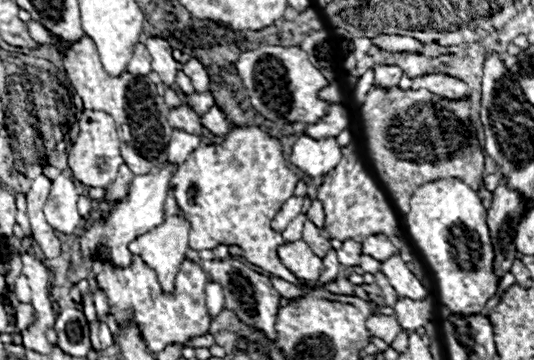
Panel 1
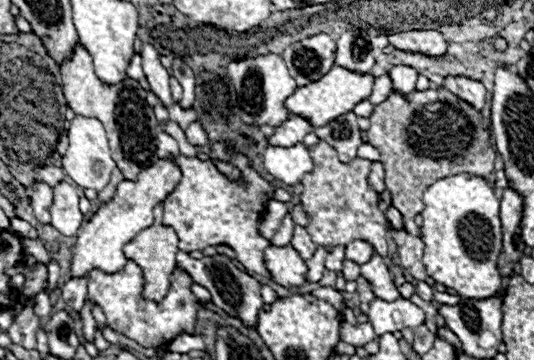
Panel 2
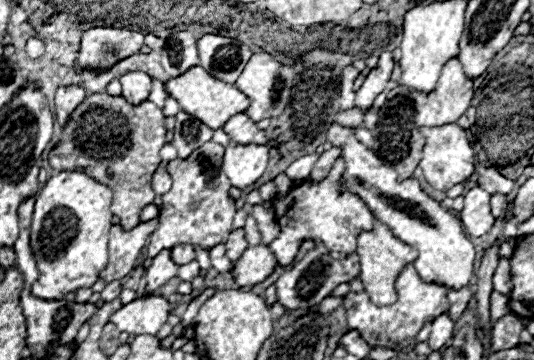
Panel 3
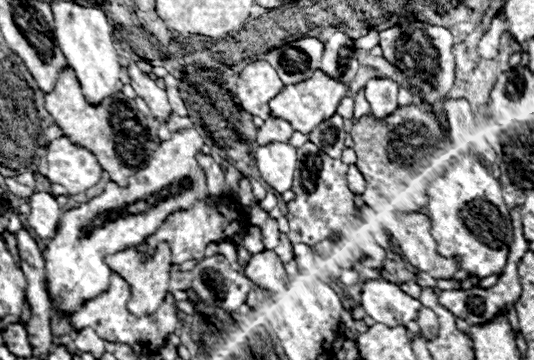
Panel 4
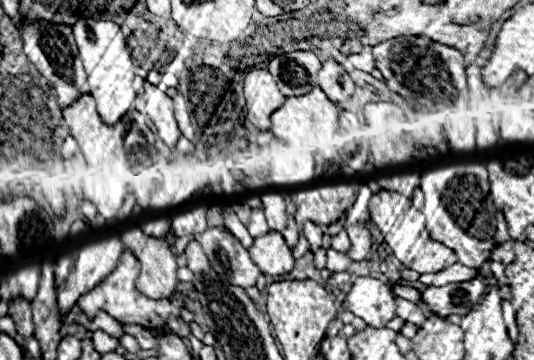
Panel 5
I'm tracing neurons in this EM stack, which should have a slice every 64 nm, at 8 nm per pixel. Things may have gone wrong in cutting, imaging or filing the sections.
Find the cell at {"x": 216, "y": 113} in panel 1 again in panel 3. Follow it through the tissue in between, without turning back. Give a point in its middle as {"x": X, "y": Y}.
{"x": 444, "y": 256}

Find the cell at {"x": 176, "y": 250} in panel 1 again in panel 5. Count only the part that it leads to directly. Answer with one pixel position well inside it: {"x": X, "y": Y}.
{"x": 159, "y": 264}

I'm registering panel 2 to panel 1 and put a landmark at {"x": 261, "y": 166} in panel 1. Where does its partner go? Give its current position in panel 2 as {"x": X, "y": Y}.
{"x": 241, "y": 173}

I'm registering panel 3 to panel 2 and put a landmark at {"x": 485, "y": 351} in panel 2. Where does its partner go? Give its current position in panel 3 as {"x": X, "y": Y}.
{"x": 41, "y": 358}

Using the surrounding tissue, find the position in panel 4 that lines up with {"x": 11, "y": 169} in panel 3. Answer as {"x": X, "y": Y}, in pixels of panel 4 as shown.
{"x": 531, "y": 169}

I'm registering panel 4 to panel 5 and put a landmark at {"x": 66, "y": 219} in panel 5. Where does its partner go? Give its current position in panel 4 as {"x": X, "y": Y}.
{"x": 27, "y": 193}

